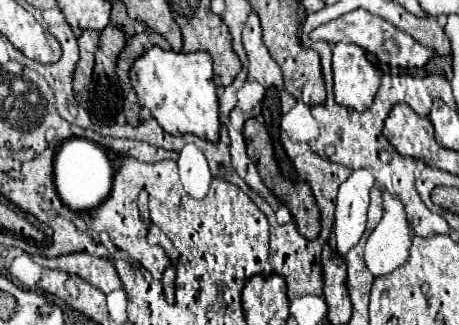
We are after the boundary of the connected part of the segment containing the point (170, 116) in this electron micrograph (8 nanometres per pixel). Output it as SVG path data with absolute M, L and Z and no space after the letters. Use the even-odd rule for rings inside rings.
M154 46L134 62L130 70L130 84L134 86L140 104L150 108L156 122L168 134L194 134L198 138L218 142L220 110L212 76L212 58L208 52L184 54Z

